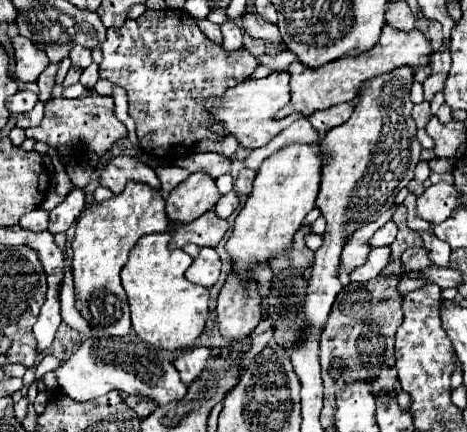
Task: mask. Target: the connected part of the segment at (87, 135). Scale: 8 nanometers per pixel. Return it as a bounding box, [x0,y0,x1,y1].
[26,89,126,157]

